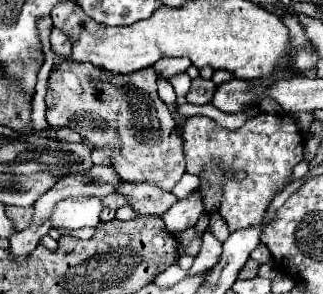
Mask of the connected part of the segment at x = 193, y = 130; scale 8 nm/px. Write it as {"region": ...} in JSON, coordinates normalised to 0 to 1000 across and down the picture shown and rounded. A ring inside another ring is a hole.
{"region":[[[802,384],[746,439],[678,432],[647,398],[585,398],[567,432],[567,486],[579,588],[622,595],[628,568],[647,568],[659,541],[678,548],[678,575],[690,595],[690,670],[678,724],[703,752],[709,786],[802,765],[820,738],[833,684],[864,643],[882,636],[901,602],[901,575],[938,541],[938,459],[882,384]],[[697,582],[715,582],[721,602],[703,602]],[[740,582],[759,582],[752,609],[734,602]]]}

